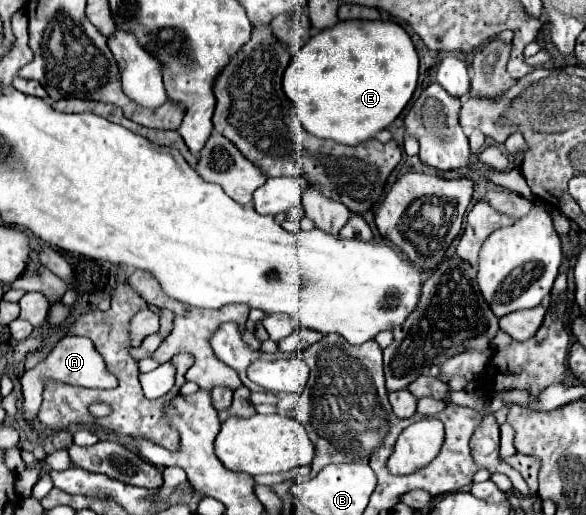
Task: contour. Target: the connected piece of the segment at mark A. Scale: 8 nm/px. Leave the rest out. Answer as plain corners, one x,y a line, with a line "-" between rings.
65,336
65,338
61,338
57,342
57,346
47,354
45,360
41,360
31,370
23,372
23,376
21,376
23,416
25,416
27,422
33,422
37,418
37,412
39,412
39,406
41,406
41,392
43,392
47,380
56,380
87,388
115,388
117,386
115,376
105,368
105,362
101,360
101,354
95,352
91,340
81,338
81,336

